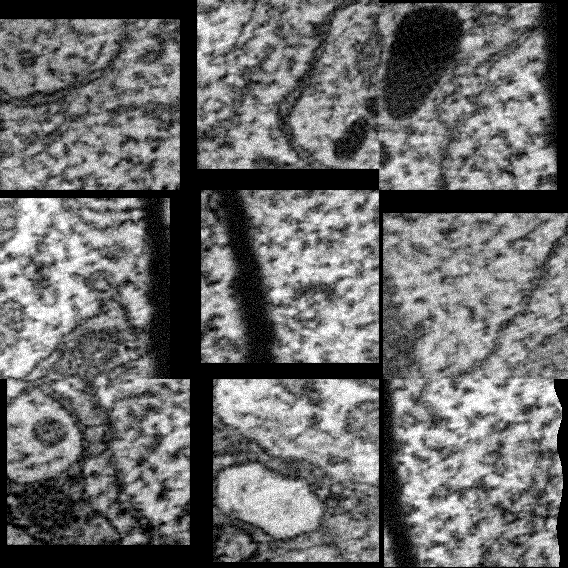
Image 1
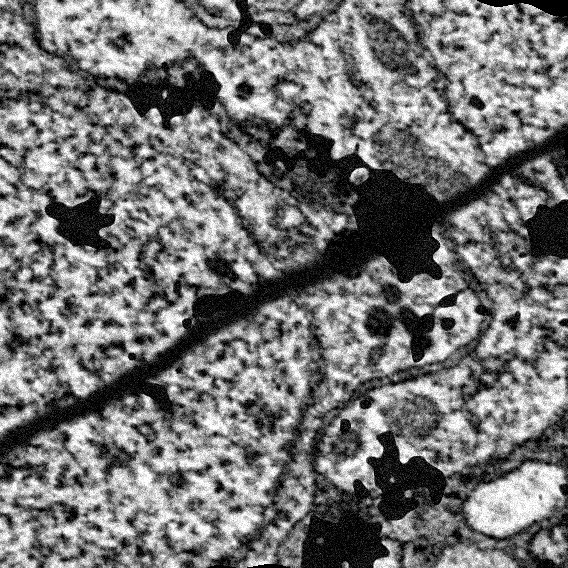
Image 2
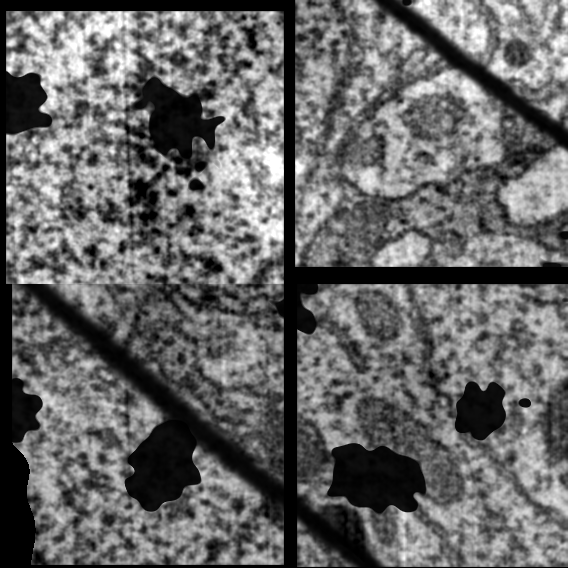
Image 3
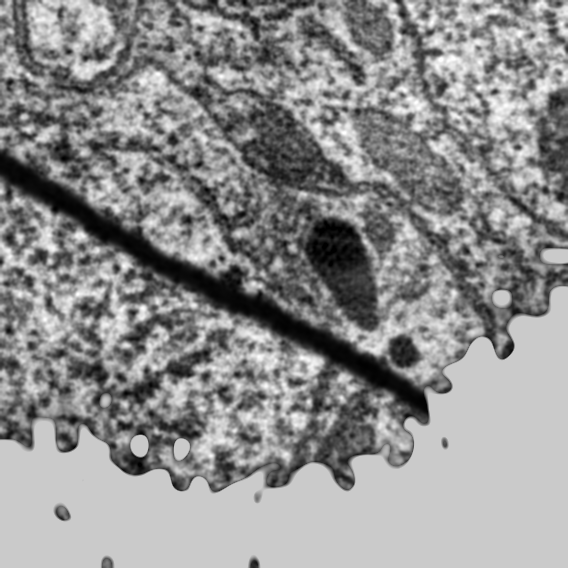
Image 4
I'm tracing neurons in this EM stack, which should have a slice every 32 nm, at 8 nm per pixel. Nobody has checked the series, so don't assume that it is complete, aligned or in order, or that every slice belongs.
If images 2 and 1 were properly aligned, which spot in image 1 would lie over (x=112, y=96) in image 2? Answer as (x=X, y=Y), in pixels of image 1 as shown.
(x=40, y=108)

